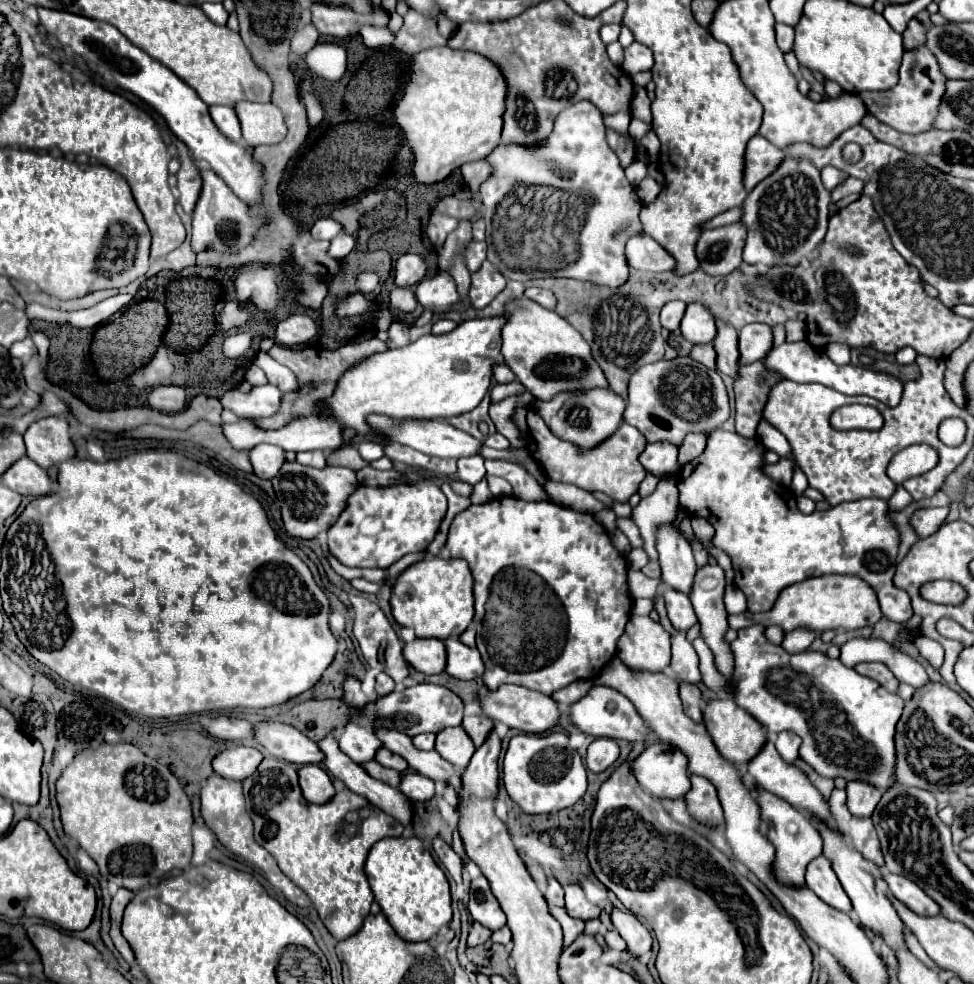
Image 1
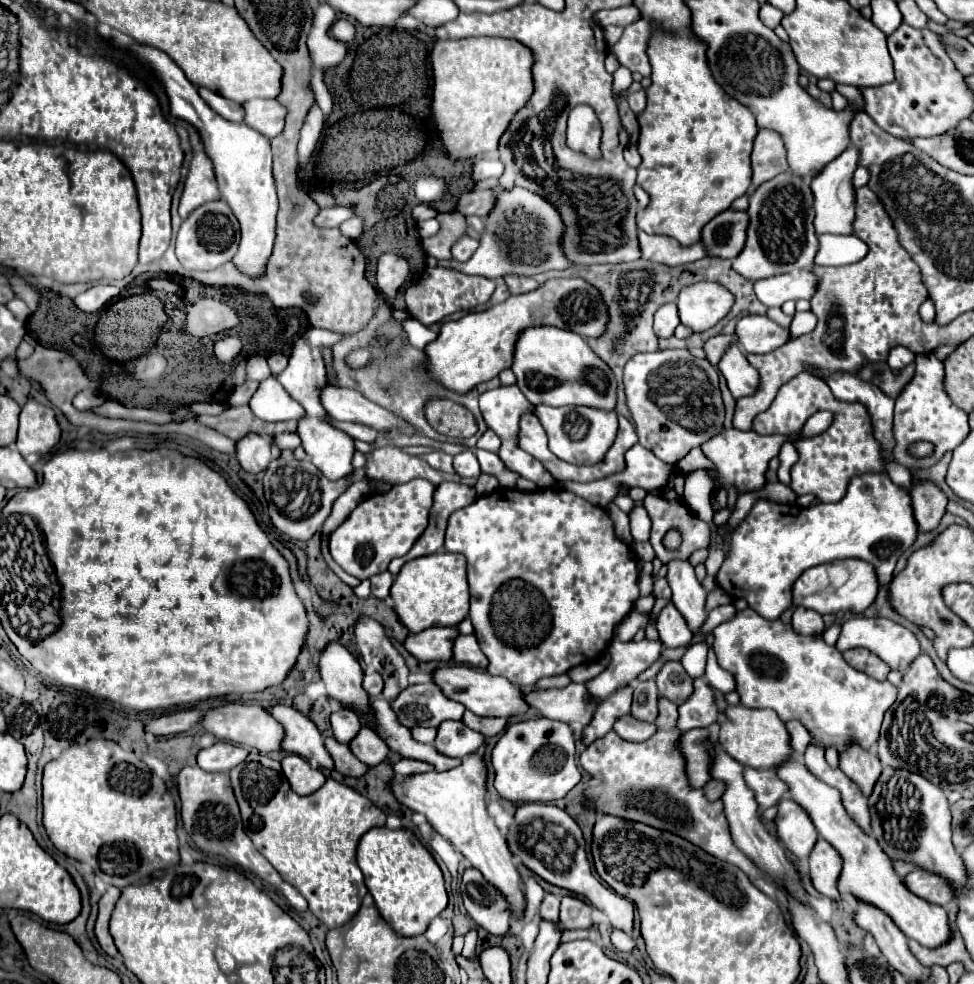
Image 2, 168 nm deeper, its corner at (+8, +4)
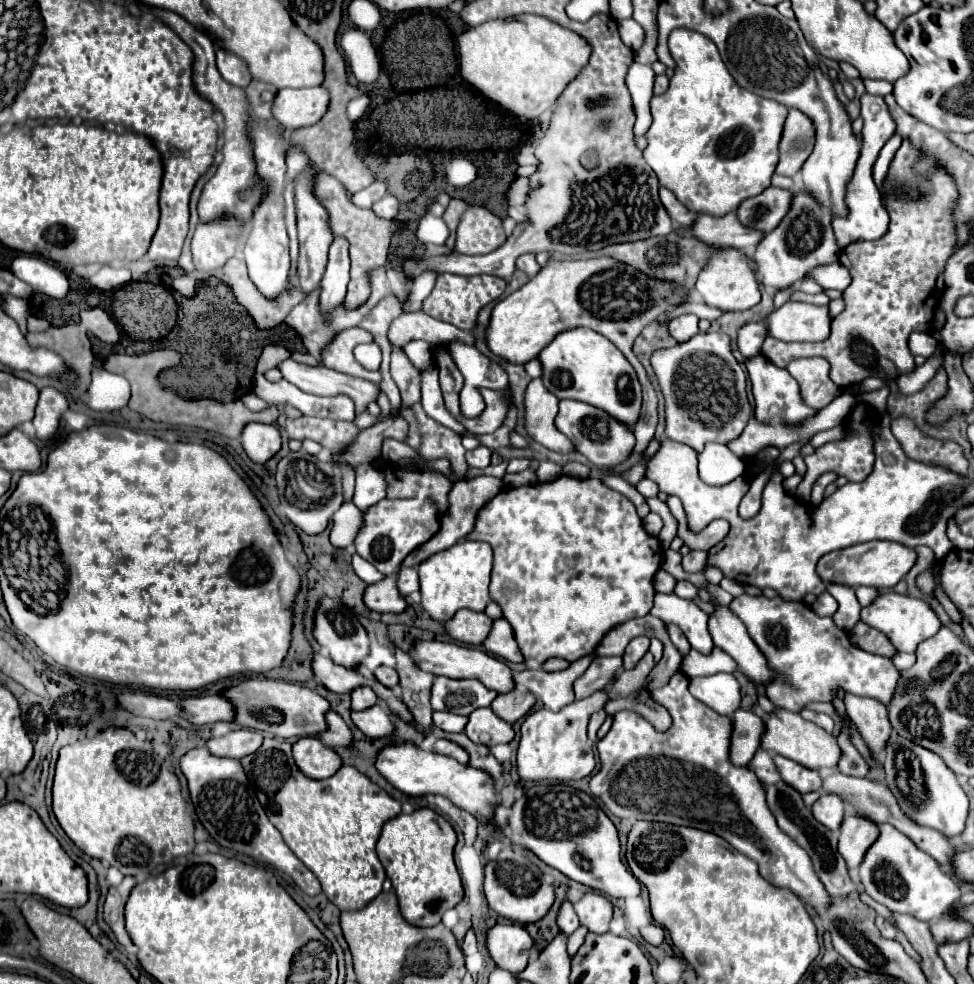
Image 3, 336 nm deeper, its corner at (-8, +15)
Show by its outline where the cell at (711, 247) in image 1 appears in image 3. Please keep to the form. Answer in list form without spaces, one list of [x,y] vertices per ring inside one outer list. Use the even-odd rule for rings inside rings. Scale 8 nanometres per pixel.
[[[770,186],[756,198],[744,200],[736,214],[744,226],[770,232],[788,214],[788,204],[792,204],[792,192]]]

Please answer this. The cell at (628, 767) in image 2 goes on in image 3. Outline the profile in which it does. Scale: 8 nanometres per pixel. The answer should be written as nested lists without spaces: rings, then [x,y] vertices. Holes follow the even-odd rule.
[[[676,672],[676,676],[672,676],[672,680],[668,680],[664,688],[652,690],[650,698],[670,712],[672,726],[666,732],[658,732],[638,712],[616,712],[612,716],[610,732],[596,744],[600,756],[600,772],[594,774],[590,780],[592,794],[600,798],[604,806],[618,818],[668,822],[676,826],[692,826],[716,832],[732,848],[752,858],[758,864],[758,872],[764,880],[768,880],[774,886],[786,886],[800,898],[810,898],[814,908],[826,906],[832,898],[828,896],[824,884],[820,884],[820,878],[812,868],[810,856],[786,832],[778,828],[776,818],[768,810],[764,786],[760,784],[760,780],[756,780],[756,774],[748,766],[730,764],[728,746],[732,734],[732,718],[720,716],[712,712],[706,704],[700,704],[700,700],[696,700],[688,692],[688,678],[682,672]]]

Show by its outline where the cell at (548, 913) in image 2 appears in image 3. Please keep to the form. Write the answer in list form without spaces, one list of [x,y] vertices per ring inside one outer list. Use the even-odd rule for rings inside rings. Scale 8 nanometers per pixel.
[[[564,902],[562,908],[560,908],[558,926],[560,926],[560,930],[562,930],[566,936],[570,936],[570,934],[580,926],[578,916],[576,916],[576,912],[572,910],[572,904],[570,904],[570,902]]]

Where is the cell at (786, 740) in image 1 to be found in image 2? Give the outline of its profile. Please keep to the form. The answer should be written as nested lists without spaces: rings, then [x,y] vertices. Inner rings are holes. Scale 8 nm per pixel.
[[[788,721],[786,729],[790,733],[790,743],[792,743],[792,753],[794,755],[804,755],[806,747],[810,745],[810,733],[804,729],[800,721]]]

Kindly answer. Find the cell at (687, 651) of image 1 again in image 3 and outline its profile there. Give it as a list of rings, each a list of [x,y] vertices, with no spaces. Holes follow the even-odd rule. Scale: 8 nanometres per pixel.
[[[732,674],[690,678],[690,692],[722,716],[730,716],[740,708],[740,684]]]

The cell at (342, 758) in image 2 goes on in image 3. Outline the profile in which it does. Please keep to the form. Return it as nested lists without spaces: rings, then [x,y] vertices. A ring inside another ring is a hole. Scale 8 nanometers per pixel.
[[[334,710],[326,714],[326,722],[328,722],[328,730],[320,732],[320,738],[328,746],[348,746],[352,742],[350,728],[344,724],[344,720]]]

